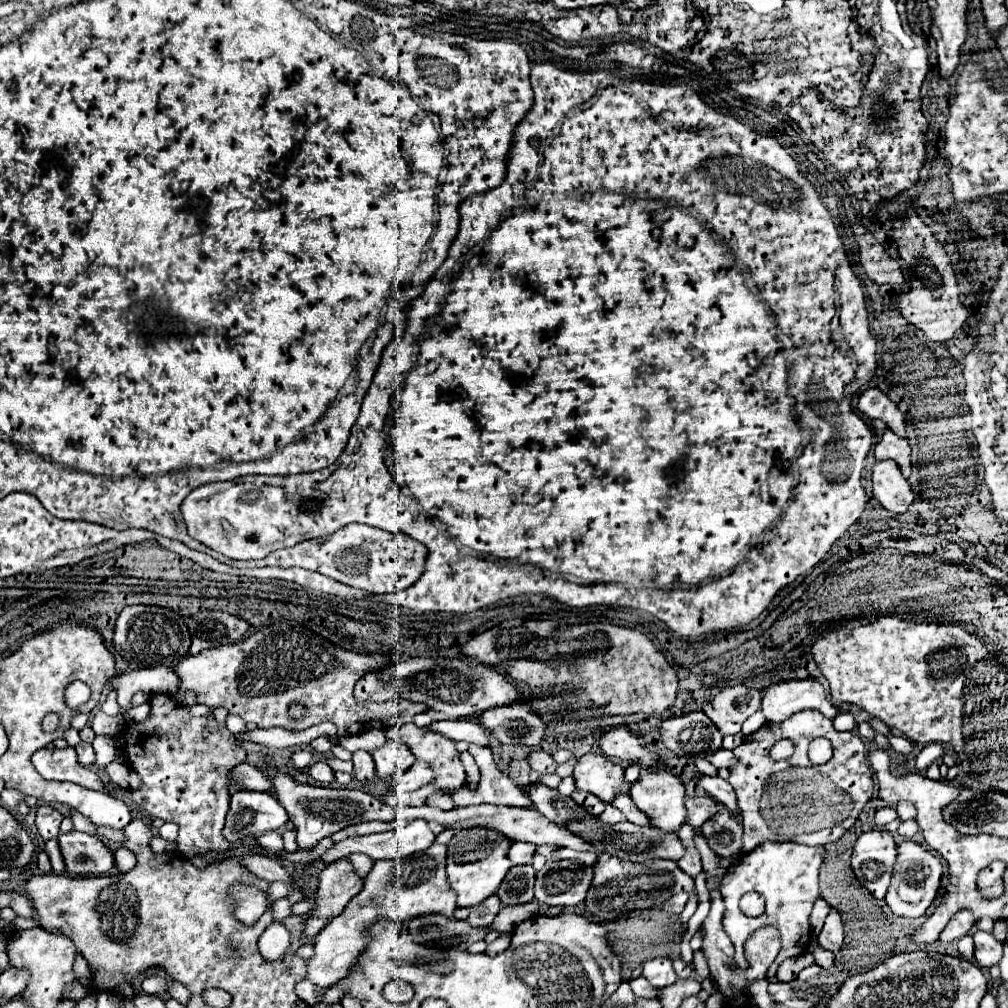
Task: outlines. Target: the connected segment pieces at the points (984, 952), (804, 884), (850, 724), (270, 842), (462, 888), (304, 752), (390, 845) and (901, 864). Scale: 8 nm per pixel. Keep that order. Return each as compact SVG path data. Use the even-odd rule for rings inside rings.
M974 932L974 958L978 962L978 966L982 968L992 968L1000 962L1002 958L1002 950L1004 950L1004 944L998 942L992 934L988 932Z
M762 842L756 846L752 852L742 854L724 874L720 892L726 902L726 912L722 918L724 932L730 936L734 948L736 948L736 964L740 968L748 968L748 962L744 958L744 942L754 934L754 930L762 926L774 926L780 932L782 938L782 948L768 968L768 980L776 978L778 966L788 960L796 958L802 952L806 952L810 944L810 924L808 916L814 906L814 900L820 896L818 892L818 868L824 858L824 846L804 846L804 844L794 844L794 842ZM746 890L756 890L766 898L766 910L764 914L750 918L742 914L738 908L738 900Z
M842 712L834 718L834 728L836 730L854 730L856 722L854 722L854 716L850 712Z
M266 832L256 840L262 848L278 853L284 850L282 834L279 832Z
M488 830L482 832L482 836L454 836L448 844L448 864L446 864L446 876L450 882L450 888L456 894L456 904L462 908L470 908L474 904L480 904L484 898L492 896L500 882L506 876L506 870L510 870L512 862L508 860L508 848L510 840L506 840L502 834Z
M298 748L294 754L292 754L292 764L294 768L298 770L304 770L306 766L310 766L314 762L314 752L310 752L308 748Z
M414 820L404 828L394 828L380 834L368 836L354 836L342 842L336 842L324 856L322 862L330 864L334 860L346 858L354 852L362 852L372 860L386 860L386 858L406 858L416 852L422 852L432 846L434 832L428 828L424 820Z
M906 840L902 844L898 844L898 858L894 864L894 876L890 882L890 888L886 892L886 904L890 906L890 910L896 916L906 916L906 918L920 918L926 914L926 910L932 906L932 902L938 896L940 890L940 882L942 882L942 862L940 858L926 850L924 846Z

